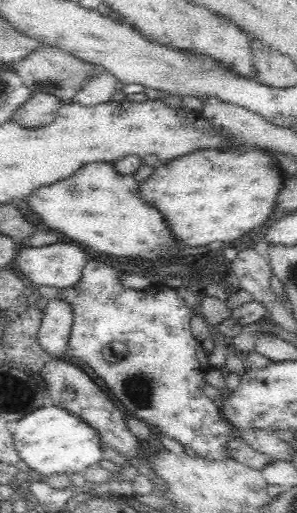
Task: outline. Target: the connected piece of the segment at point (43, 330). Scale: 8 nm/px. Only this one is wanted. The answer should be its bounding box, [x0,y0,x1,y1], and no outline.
[36,299,73,357]

